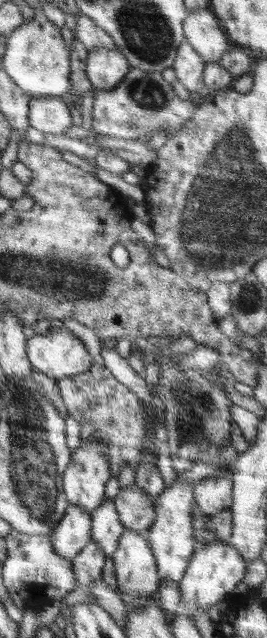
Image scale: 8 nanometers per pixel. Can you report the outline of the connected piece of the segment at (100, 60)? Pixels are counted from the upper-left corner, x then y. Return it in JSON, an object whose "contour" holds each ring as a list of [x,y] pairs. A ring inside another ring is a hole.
{"contour":[[[92,50],[86,62],[87,78],[91,81],[92,89],[96,90],[115,88],[130,69],[128,60],[119,50]]]}

